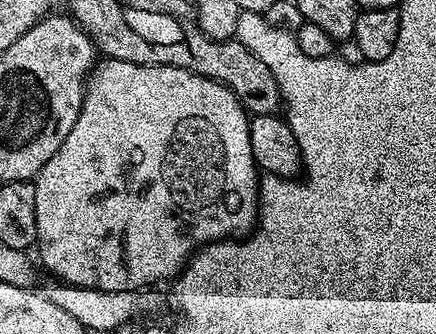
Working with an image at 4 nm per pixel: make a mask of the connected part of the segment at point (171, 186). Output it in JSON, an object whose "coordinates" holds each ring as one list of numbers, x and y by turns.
{"coordinates":[[111,56,102,61,93,68,86,82,84,102,74,127,70,127,70,135,66,135,66,143,54,151,46,167,42,167,42,171,34,178,34,184,38,215,36,239,41,263,56,276,53,278,63,284,81,289,101,289,109,293,152,287,155,281,167,282,179,274,197,249,211,245,214,241,240,239,251,233,258,216,260,187,256,160,249,145,249,114,225,85,177,65,139,65]]}

